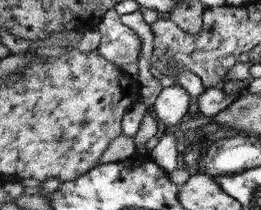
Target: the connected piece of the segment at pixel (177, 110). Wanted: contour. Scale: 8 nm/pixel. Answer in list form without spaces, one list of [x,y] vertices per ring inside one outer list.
[[[169,84],[162,87],[156,96],[151,112],[155,118],[166,124],[166,128],[181,127],[189,124],[185,116],[192,105],[193,100],[183,87]]]

